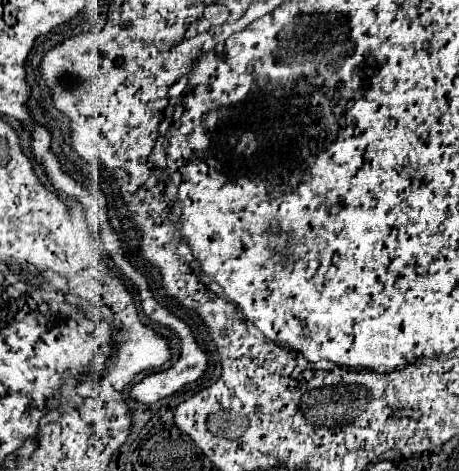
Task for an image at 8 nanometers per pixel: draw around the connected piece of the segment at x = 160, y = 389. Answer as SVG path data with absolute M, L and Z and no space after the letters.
M135 278L135 280L137 280L137 282L135 282L135 286L137 286L137 290L139 290L141 306L143 306L145 316L147 316L147 318L151 318L153 322L157 322L157 324L161 324L161 326L169 328L171 332L175 332L175 336L179 338L179 346L181 346L179 360L177 360L171 368L161 370L161 372L147 374L143 380L139 380L137 384L133 384L133 386L131 386L131 390L129 390L131 398L133 398L135 402L149 404L149 402L157 402L157 400L161 400L161 398L167 398L167 396L171 396L171 394L179 392L185 384L195 382L197 378L201 378L201 376L203 376L203 372L205 372L205 368L207 368L207 356L205 356L205 352L197 346L197 342L195 342L195 338L193 338L193 334L191 334L189 326L187 326L183 320L179 320L179 318L175 318L175 316L155 316L155 314L153 314L153 312L155 312L155 308L157 308L157 304L155 304L155 300L151 298L151 292L149 292L149 288L147 288L145 278Z

